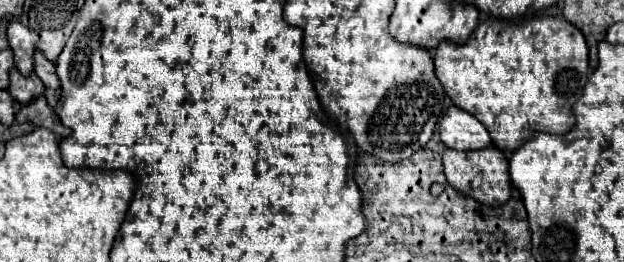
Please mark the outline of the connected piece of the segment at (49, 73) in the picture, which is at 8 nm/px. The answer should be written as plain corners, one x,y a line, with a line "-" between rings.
34,53
34,73
42,79
46,85
46,99
50,107
56,107
60,99
60,79
56,75
56,65
50,63
42,53

